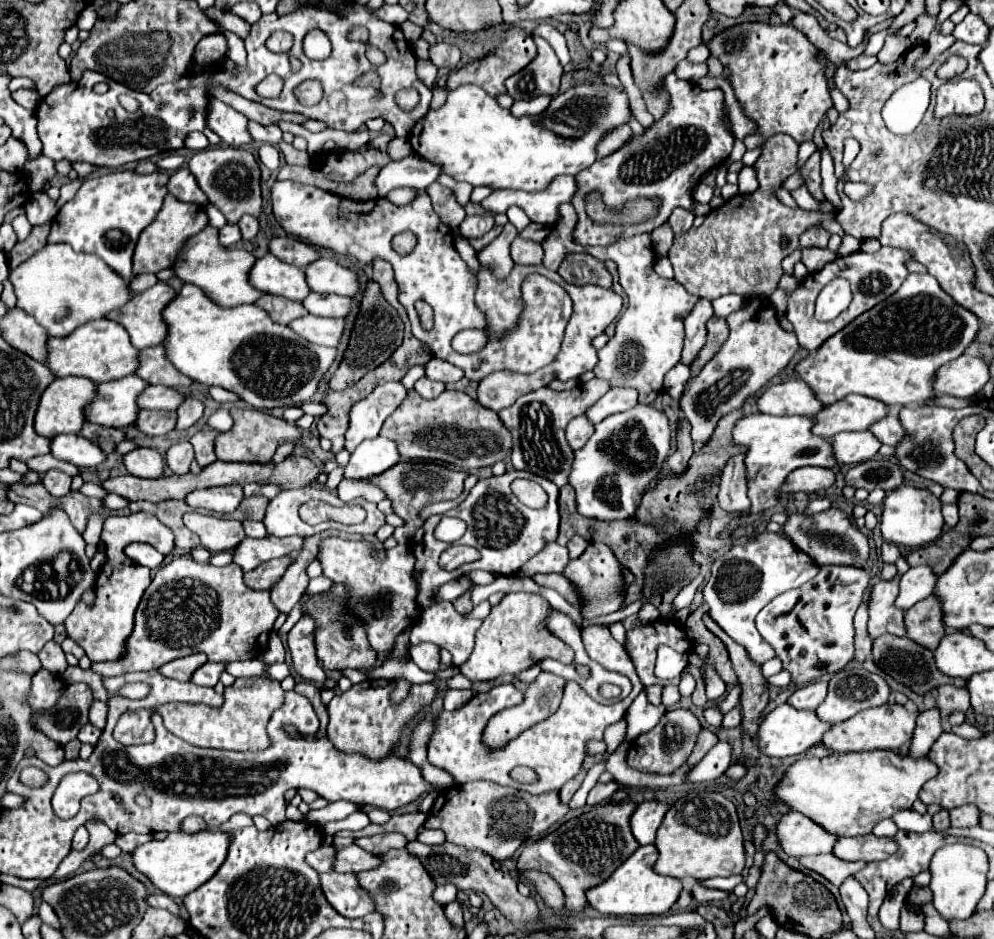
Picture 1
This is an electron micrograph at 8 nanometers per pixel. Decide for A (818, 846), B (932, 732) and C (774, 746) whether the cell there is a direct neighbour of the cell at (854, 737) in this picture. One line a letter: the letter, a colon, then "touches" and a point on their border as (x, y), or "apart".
A: apart
B: touches (914, 727)
C: touches (825, 732)

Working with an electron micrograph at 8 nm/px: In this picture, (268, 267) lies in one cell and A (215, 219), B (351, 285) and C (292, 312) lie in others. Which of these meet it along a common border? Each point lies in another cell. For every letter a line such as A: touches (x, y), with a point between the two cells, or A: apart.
A: apart
B: touches (306, 281)
C: touches (281, 296)

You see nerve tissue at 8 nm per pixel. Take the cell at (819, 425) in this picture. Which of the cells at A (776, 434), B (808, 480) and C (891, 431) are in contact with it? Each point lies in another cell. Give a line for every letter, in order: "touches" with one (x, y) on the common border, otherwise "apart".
A: touches (814, 433)
B: apart
C: touches (878, 419)

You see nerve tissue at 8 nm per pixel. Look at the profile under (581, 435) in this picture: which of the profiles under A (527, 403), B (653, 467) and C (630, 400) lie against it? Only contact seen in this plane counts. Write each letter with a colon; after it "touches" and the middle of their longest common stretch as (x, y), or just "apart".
A: touches (565, 432)
B: touches (586, 441)
C: touches (588, 420)

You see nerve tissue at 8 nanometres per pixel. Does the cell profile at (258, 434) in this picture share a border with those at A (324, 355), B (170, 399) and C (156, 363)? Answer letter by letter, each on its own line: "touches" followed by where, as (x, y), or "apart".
A: touches (252, 406)
B: apart
C: apart

